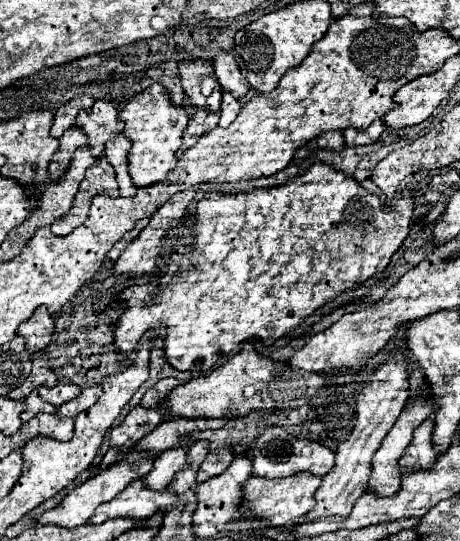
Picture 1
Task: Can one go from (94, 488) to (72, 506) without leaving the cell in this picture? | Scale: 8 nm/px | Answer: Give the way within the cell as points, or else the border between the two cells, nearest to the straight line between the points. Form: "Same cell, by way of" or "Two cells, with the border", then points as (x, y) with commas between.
Same cell, by way of (83, 499)

